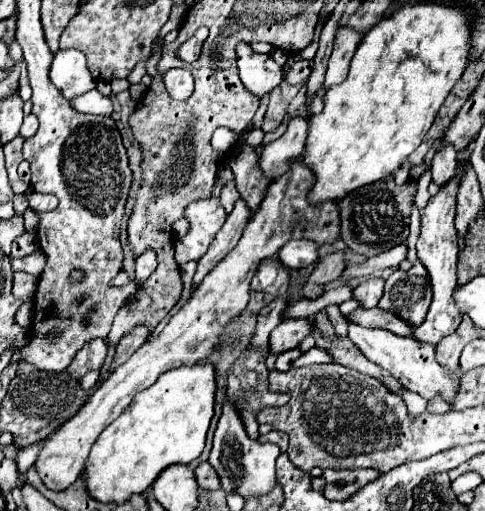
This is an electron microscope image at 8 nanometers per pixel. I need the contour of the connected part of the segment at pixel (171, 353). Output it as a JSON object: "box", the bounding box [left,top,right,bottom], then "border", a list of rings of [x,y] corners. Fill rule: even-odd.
{"box":[35,159,339,491],"border":[[[295,159],[287,175],[281,175],[279,179],[275,179],[275,183],[269,183],[267,195],[263,197],[259,211],[247,223],[239,243],[229,251],[229,255],[225,255],[219,261],[219,265],[215,265],[215,269],[193,291],[189,303],[181,307],[151,341],[147,341],[123,365],[119,365],[111,373],[111,377],[89,397],[81,411],[73,415],[43,447],[35,461],[35,467],[49,489],[61,491],[83,473],[93,443],[97,441],[101,431],[125,411],[135,393],[155,383],[155,379],[161,373],[181,365],[195,365],[199,359],[207,357],[213,351],[223,327],[231,321],[233,315],[245,309],[249,301],[249,283],[261,259],[275,255],[291,239],[333,243],[339,237],[337,203],[335,201],[309,203],[311,185],[315,185],[315,175],[303,163],[303,159]]]}

